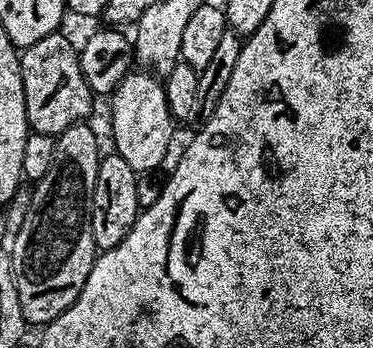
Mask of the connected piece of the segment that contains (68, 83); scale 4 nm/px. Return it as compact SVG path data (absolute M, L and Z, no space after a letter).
M63 33L47 35L42 41L34 41L34 45L23 48L19 52L20 72L24 86L24 100L26 101L26 117L32 131L53 137L61 135L70 125L87 120L92 111L94 96L86 85L86 77L82 77L82 65L78 54L77 44L71 43Z

